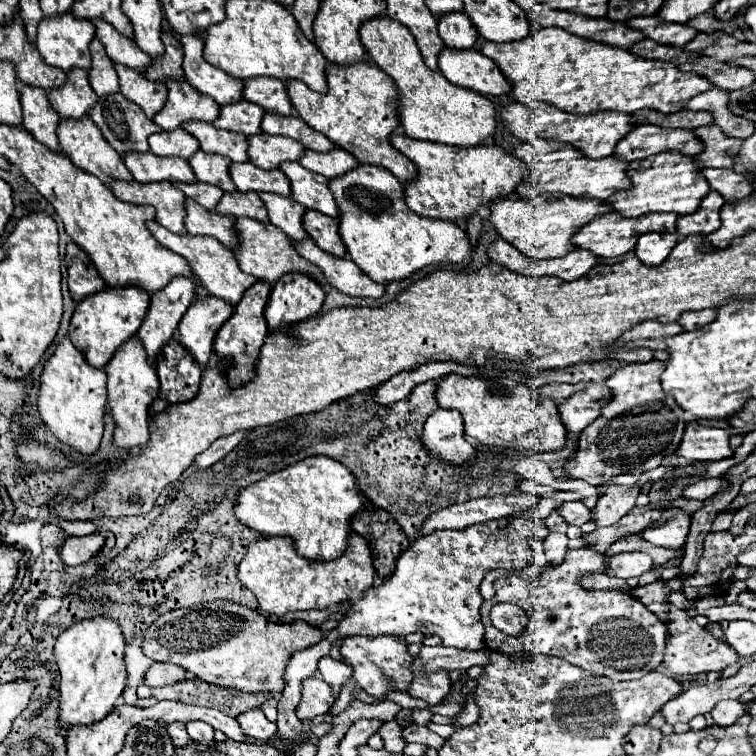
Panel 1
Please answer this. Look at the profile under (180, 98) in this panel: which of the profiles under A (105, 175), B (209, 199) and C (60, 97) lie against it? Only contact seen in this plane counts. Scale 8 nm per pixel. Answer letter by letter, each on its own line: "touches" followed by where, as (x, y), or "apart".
A: apart
B: apart
C: apart

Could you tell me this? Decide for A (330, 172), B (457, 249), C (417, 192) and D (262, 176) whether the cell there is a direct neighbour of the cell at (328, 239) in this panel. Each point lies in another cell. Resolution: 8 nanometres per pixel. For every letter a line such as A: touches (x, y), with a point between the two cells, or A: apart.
A: apart
B: touches (341, 236)
C: apart
D: apart

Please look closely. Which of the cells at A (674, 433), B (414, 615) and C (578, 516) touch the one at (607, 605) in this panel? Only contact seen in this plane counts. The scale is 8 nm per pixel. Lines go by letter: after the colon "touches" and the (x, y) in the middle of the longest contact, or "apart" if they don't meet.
A: apart
B: touches (482, 623)
C: apart

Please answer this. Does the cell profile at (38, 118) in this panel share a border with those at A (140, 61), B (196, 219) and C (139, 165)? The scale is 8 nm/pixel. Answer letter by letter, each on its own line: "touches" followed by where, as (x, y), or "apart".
A: apart
B: apart
C: apart

